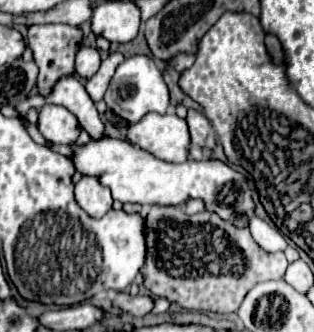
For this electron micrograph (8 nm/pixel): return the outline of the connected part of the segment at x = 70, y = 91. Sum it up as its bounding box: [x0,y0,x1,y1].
[16,77,104,139]

